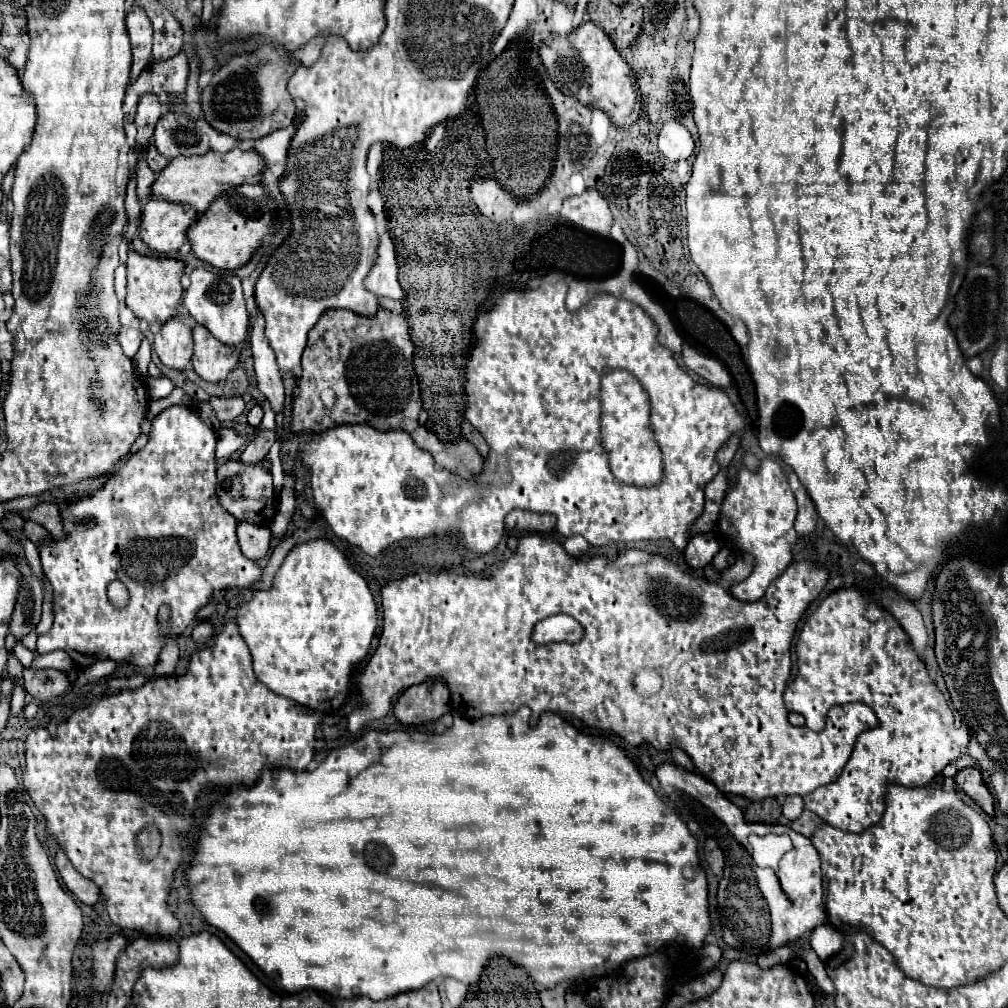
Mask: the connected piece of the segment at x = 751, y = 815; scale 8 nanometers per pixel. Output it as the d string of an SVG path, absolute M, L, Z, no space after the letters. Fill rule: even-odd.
M765 799L765 801L757 801L751 803L745 809L745 819L747 821L761 821L761 823L775 823L781 815L781 805L777 799Z

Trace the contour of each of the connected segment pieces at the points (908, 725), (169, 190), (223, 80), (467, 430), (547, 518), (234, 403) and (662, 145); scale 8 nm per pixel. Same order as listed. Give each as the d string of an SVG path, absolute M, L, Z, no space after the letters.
M843 587L831 593L811 613L797 641L797 665L797 677L785 689L783 699L789 711L805 717L805 725L811 731L821 731L827 711L833 705L843 705L847 701L859 701L869 705L879 719L877 727L867 729L857 737L853 753L837 781L819 787L803 797L805 809L819 815L825 823L843 831L861 833L881 819L885 811L885 785L897 783L903 787L923 787L937 773L941 773L947 763L953 763L961 755L961 749L949 737L949 729L953 727L953 711L949 709L943 693L929 679L925 665L915 653L907 633L887 609L879 607L873 599L865 597L855 587Z
M233 147L227 153L215 153L209 151L205 155L193 155L193 157L179 157L173 159L159 175L157 181L153 183L153 195L155 197L165 197L167 201L173 203L187 203L193 205L199 215L207 211L211 201L215 201L221 193L243 185L245 177L255 177L265 169L263 155L255 149L241 151L239 147Z
M265 43L251 55L233 57L203 89L201 107L207 123L219 133L239 141L261 139L277 129L289 127L295 117L295 103L287 91L287 81L295 69L297 63L291 61L291 55L283 49L275 49L271 43Z
M463 423L463 427L461 427L461 433L463 433L463 437L469 441L469 443L473 443L477 449L479 449L479 453L487 459L487 455L489 455L489 447L487 447L487 443L485 443L485 439L483 439L483 435L475 429L475 427L471 427L469 423Z
M515 509L507 515L505 527L509 531L523 531L523 533L547 533L555 527L555 515L541 515L523 509Z
M211 397L209 403L221 423L233 423L245 411L245 401L242 397Z
M669 121L663 125L659 133L659 151L663 157L671 161L689 159L693 155L693 149L695 149L695 141L687 131L687 127L683 127L677 121Z

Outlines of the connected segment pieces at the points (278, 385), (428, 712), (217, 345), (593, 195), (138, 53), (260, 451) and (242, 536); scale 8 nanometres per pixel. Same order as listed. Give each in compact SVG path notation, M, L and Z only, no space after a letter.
M259 313L255 319L255 325L249 333L249 345L255 361L255 375L257 375L257 385L261 393L267 397L275 413L283 411L283 381L279 375L279 367L275 363L275 353L271 351L271 345L267 343L265 337L265 319Z
M431 679L423 685L413 685L399 695L393 713L403 725L435 721L449 713L449 691L443 683Z
M203 325L193 327L193 369L205 381L219 383L233 371L239 361L239 349L233 345L225 345L215 339Z
M587 189L579 197L565 199L561 217L571 225L575 225L577 229L583 229L587 233L595 233L601 237L607 237L613 225L611 209L597 189Z
M131 7L127 13L127 33L133 47L133 65L131 65L131 79L135 81L141 71L147 67L151 59L151 21L147 19L141 7Z
M261 429L261 431L255 435L255 439L245 445L245 449L243 449L243 453L241 453L239 459L241 459L243 463L257 463L257 461L261 461L261 459L269 453L269 449L271 449L271 445L273 445L275 441L277 441L277 437L275 437L273 431Z
M237 523L237 539L241 553L253 561L259 561L267 555L271 543L271 529L265 525Z

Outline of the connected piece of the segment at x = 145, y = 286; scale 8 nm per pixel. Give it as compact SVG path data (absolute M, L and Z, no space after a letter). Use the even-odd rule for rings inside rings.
M129 249L127 255L127 297L125 305L147 323L165 323L177 313L177 303L183 299L183 287L181 287L181 275L185 269L185 263L179 259L169 257L147 257L139 255L137 251Z

